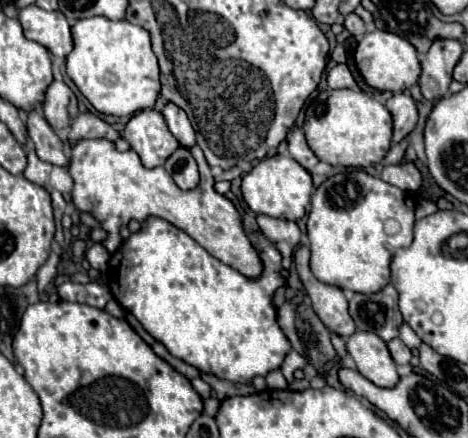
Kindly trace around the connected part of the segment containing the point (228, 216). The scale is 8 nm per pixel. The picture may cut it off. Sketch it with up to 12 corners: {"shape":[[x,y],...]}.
{"shape":[[109,140],[73,146],[73,204],[121,246],[121,226],[157,216],[251,280],[263,262],[241,214],[201,182],[183,192],[163,168]]}

